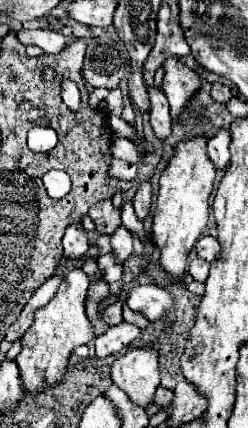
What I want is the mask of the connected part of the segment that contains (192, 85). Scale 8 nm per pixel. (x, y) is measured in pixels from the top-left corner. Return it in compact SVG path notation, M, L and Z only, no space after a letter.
M178 57L166 59L164 67L166 75L162 81L162 91L170 103L170 115L178 119L182 113L188 111L188 101L198 93L202 83L198 73L180 63Z

